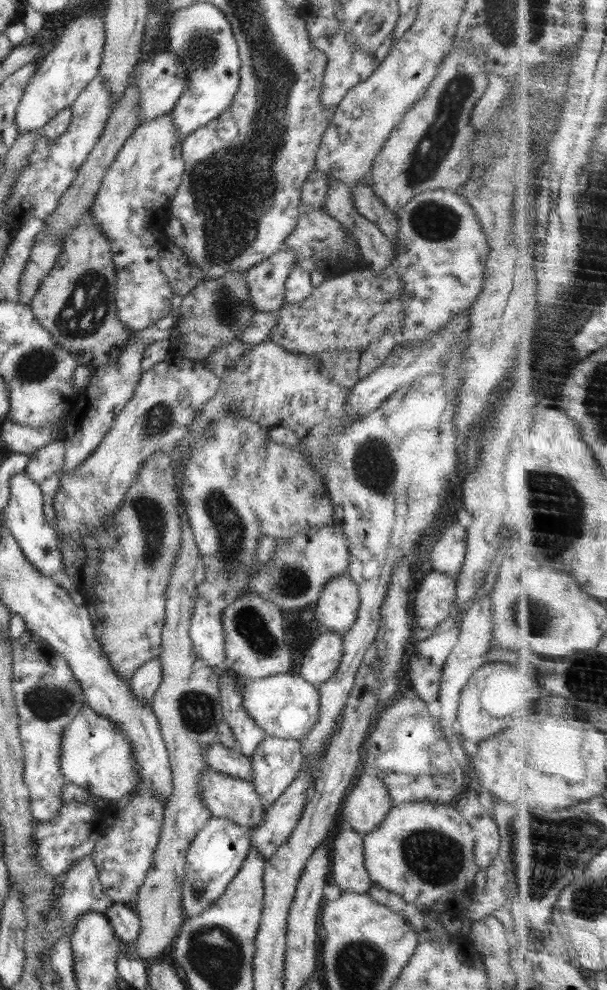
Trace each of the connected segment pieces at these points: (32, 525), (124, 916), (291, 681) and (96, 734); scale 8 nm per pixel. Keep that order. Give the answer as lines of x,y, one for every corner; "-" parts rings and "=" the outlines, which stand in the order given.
25,471
12,475
10,478
10,500
3,511
4,526
16,539
24,557
42,574
51,577
56,572
64,571
63,556
59,548
60,537
58,530
46,522
42,505
41,487
25,473
=
114,903
104,913
110,926
113,928
114,934
123,944
134,942
138,938
140,919
134,908
=
280,673
256,680
239,675
236,681
238,681
240,694
243,694
243,707
246,709
248,716
255,720
255,723
267,736
300,740
315,726
319,717
320,693
316,685
304,680
300,675
=
87,704
82,705
73,721
65,726
59,757
61,775
68,783
88,789
92,795
117,804
136,791
141,779
131,742
115,722
102,718

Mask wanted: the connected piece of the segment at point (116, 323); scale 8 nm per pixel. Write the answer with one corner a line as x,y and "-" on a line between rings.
91,208
62,241
60,256
45,276
46,278
42,280
39,290
35,292
35,296
29,302
29,307
37,317
37,321
52,335
56,344
69,350
80,366
96,369
107,362
112,362
112,359
125,349
133,335
133,330
120,322
120,318
117,317
115,295
117,276
112,250
110,250
107,236
99,224
95,224

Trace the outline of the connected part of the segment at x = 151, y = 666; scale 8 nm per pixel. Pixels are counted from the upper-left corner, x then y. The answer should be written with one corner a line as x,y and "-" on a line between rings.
159,656
140,666
129,680
129,686
131,686
131,692
135,698
151,704
154,693
160,686
162,675

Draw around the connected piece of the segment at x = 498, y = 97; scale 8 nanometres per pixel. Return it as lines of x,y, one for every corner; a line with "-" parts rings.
487,74
488,86
479,101
474,105
471,123
475,128
481,129
492,114
496,114
496,108
504,104
509,88
504,84
502,78

